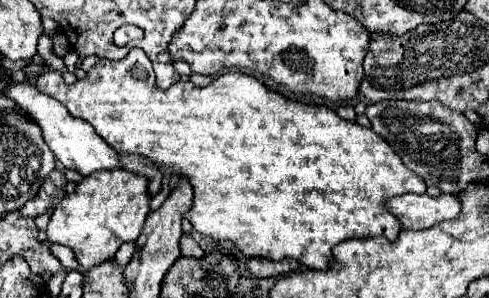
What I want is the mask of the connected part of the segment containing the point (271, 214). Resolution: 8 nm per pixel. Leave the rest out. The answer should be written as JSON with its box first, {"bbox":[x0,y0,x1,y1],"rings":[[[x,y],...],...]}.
{"bbox":[35,48,427,270],"rings":[[[133,48],[123,60],[107,60],[101,58],[89,72],[85,78],[77,80],[75,84],[65,84],[61,74],[55,70],[43,70],[37,78],[35,78],[35,88],[43,94],[49,94],[53,98],[57,98],[71,116],[87,120],[95,132],[119,154],[139,154],[147,160],[151,160],[153,164],[159,166],[161,174],[169,174],[169,176],[177,176],[179,180],[185,178],[191,186],[193,186],[193,206],[189,212],[185,212],[185,218],[195,226],[195,230],[203,236],[209,236],[213,240],[229,240],[235,244],[235,248],[247,256],[247,258],[267,258],[267,260],[283,260],[283,258],[295,258],[299,260],[303,266],[311,268],[311,270],[327,270],[331,264],[331,248],[343,240],[351,240],[351,238],[373,238],[373,236],[385,236],[389,240],[395,240],[399,234],[399,222],[395,220],[395,216],[389,216],[389,212],[385,210],[385,200],[399,196],[399,194],[425,194],[427,186],[425,182],[415,176],[415,172],[411,172],[409,168],[403,166],[401,158],[393,152],[393,148],[381,140],[381,136],[377,136],[371,128],[363,128],[357,122],[347,122],[343,118],[337,116],[337,112],[333,112],[327,106],[307,106],[295,100],[289,100],[269,88],[265,88],[259,80],[245,76],[241,72],[225,72],[221,76],[217,76],[209,86],[193,86],[191,82],[183,82],[179,80],[177,84],[169,86],[167,90],[157,88],[155,84],[155,72],[153,66],[147,58],[147,54],[141,48]]]}

